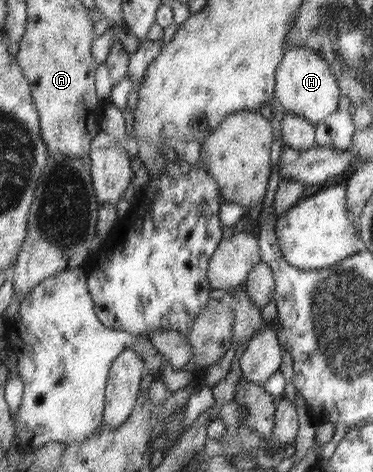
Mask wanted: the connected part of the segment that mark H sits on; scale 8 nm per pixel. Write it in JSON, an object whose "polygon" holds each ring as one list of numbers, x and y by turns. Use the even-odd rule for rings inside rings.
{"polygon":[[290,47,284,53,277,72,275,101,281,104,285,113,299,115,318,126,337,111,340,95,343,93,334,70,317,51,310,47]]}

